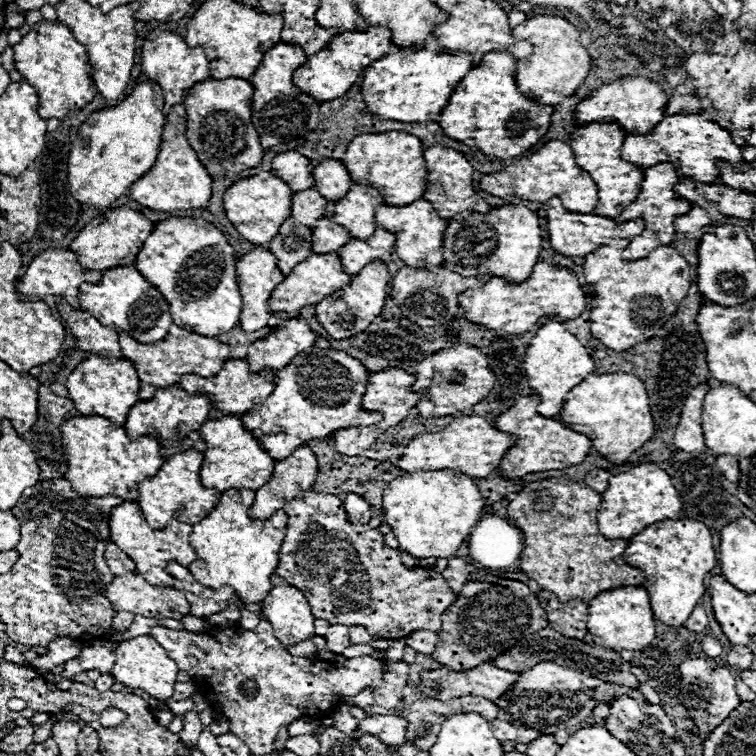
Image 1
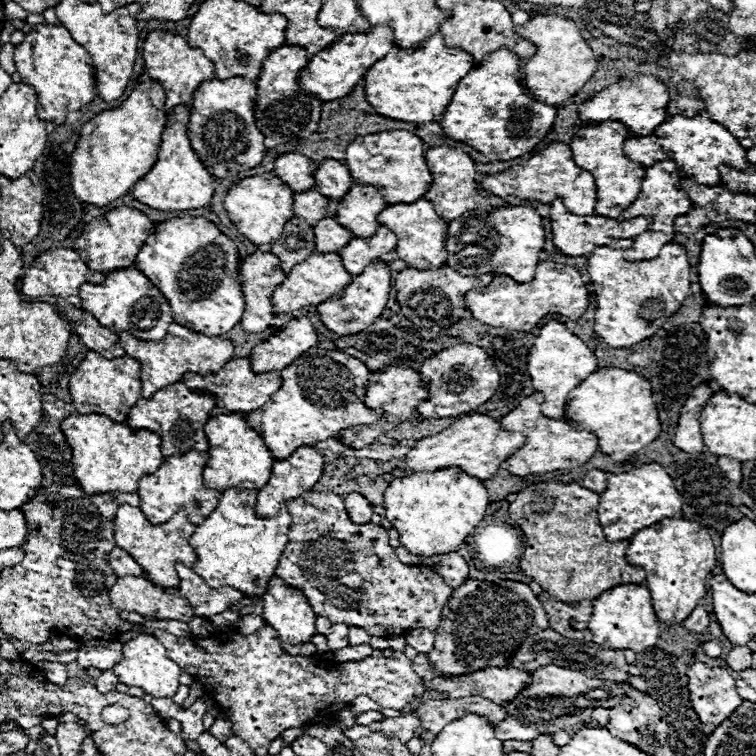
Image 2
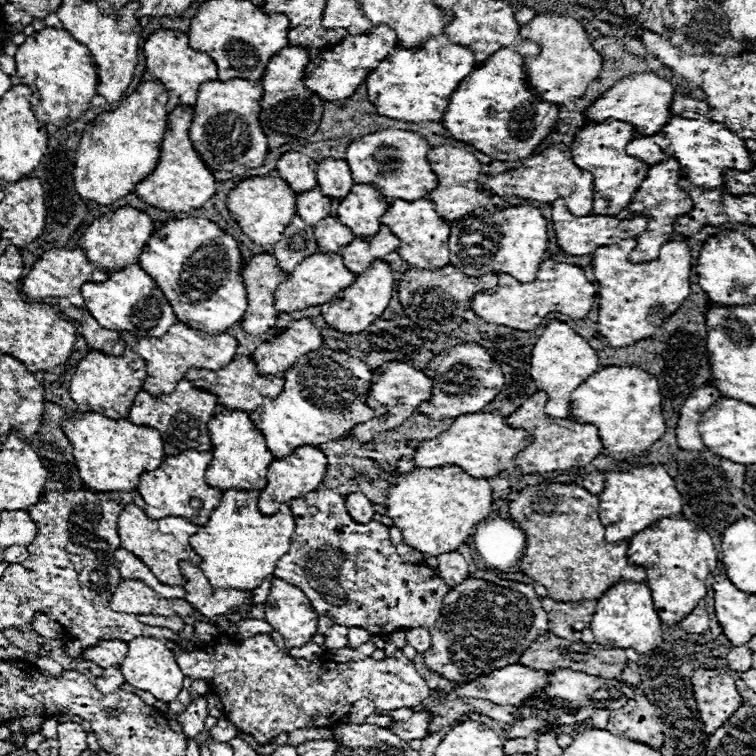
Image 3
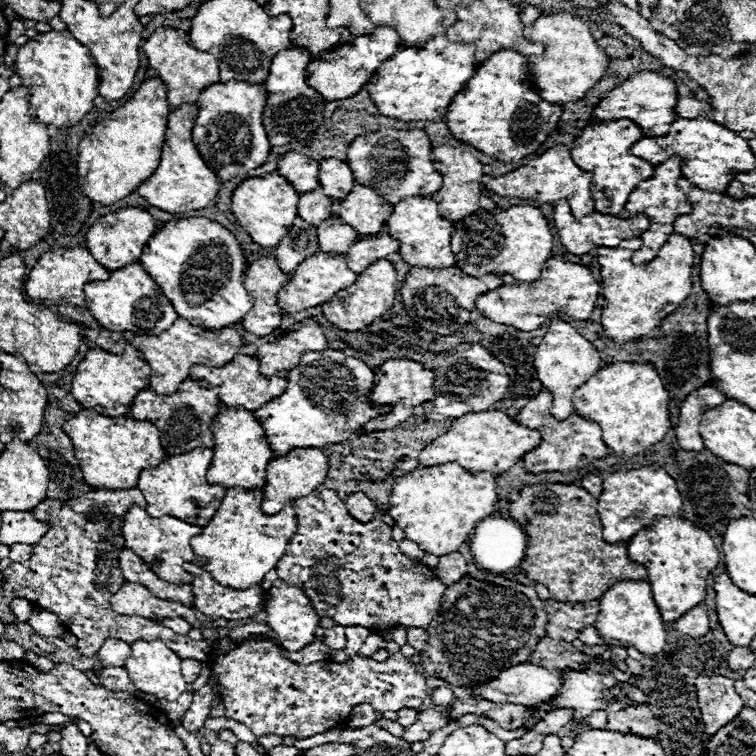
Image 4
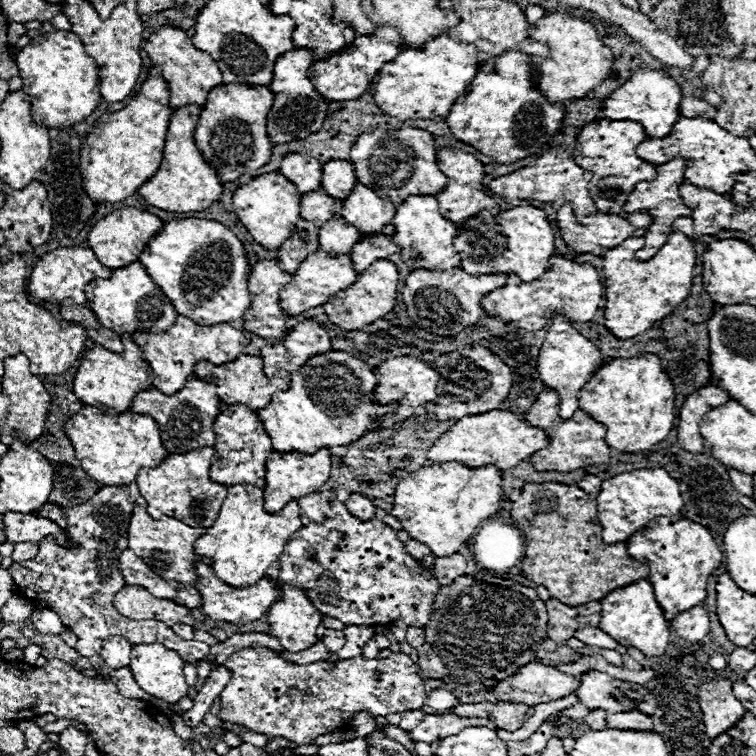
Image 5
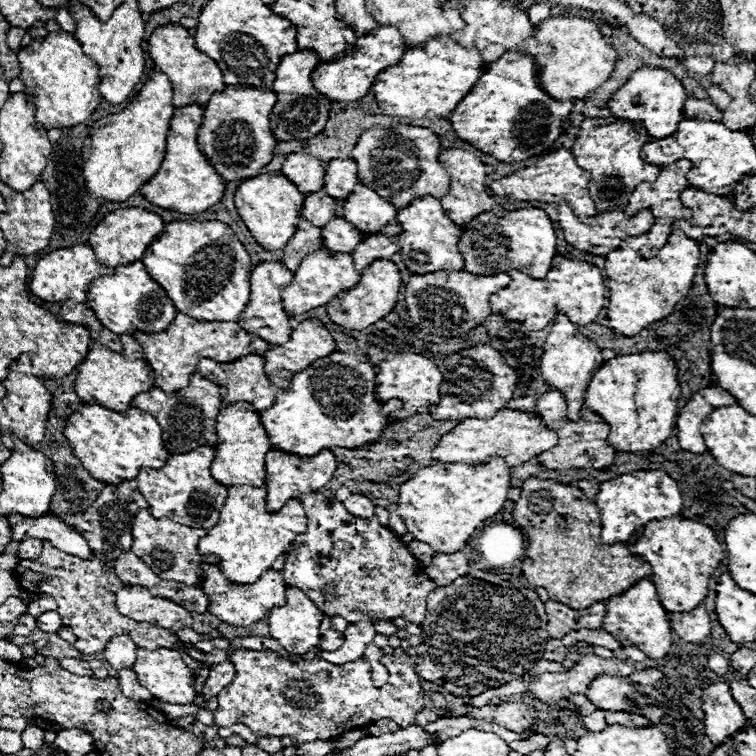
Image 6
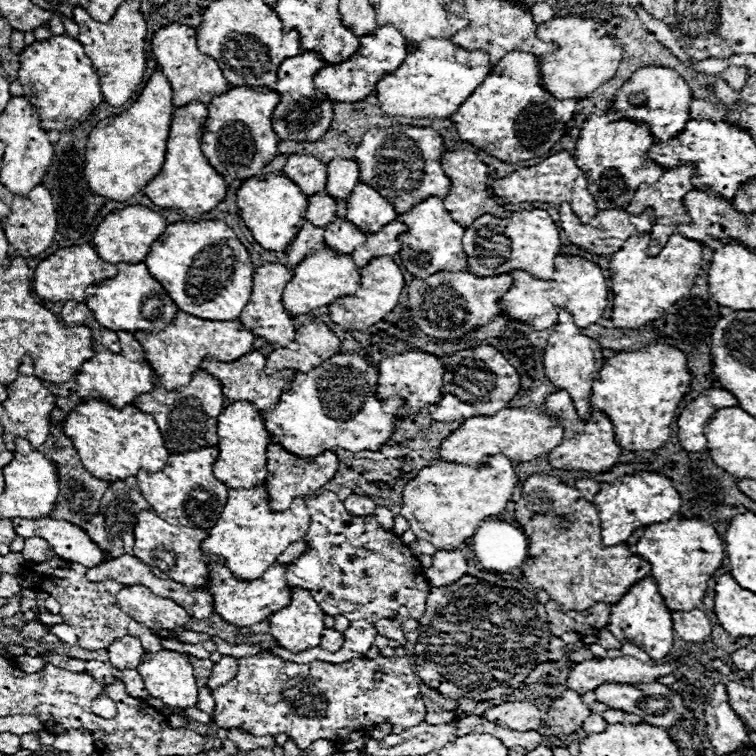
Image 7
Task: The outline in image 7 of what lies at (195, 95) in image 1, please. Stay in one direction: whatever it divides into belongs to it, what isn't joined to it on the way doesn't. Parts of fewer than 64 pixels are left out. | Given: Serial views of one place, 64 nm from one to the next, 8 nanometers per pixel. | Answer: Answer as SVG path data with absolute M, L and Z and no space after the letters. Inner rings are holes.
M230 88L228 92L212 98L208 104L200 146L204 142L204 156L228 182L256 176L276 156L280 138L272 130L272 112L278 102L280 96L274 90L260 92L256 88ZM246 168L252 172L240 172Z

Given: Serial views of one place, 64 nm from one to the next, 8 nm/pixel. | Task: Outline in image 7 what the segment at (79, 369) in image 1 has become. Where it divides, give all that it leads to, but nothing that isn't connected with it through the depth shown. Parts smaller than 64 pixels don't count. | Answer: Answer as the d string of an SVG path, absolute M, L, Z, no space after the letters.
M117 332L118 340L122 344L122 352L114 354L102 348L100 344L94 344L94 356L82 364L76 376L76 394L84 400L108 400L114 404L114 408L124 408L134 402L136 396L146 394L156 386L154 370L150 368L142 346L130 332Z

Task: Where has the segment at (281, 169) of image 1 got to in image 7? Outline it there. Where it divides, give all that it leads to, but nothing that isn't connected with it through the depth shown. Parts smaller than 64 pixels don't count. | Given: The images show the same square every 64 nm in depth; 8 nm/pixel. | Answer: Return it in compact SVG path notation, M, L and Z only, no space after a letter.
M292 154L286 160L284 176L294 180L306 196L326 188L326 164L314 156Z

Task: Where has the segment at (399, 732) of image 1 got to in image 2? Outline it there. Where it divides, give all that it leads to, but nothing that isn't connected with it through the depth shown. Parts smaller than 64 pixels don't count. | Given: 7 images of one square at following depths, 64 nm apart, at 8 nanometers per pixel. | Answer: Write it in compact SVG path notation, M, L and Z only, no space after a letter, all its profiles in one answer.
M406 714L400 718L382 718L378 722L368 724L372 732L382 732L388 738L398 738L402 744L406 744L414 736L416 726L420 726L420 720L412 714Z

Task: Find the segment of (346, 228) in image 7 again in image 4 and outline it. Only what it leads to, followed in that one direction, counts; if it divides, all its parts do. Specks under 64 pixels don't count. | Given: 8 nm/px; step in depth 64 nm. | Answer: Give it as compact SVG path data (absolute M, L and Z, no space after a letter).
M328 218L322 220L316 226L316 236L318 236L318 246L322 252L332 252L332 254L344 254L358 238L354 228L344 224L340 218Z

